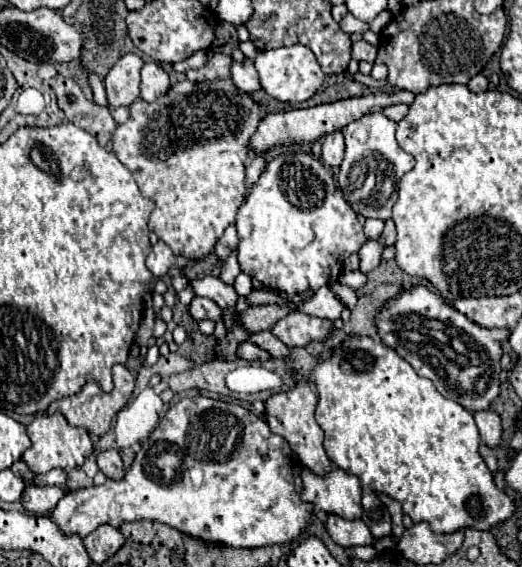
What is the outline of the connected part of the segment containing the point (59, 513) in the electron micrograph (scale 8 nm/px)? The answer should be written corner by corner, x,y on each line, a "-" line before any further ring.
186,397
172,405
158,427
142,443
132,467
122,481
108,479
104,485
70,489
58,501
50,517
64,535
86,537
98,525
118,527
124,521
158,521
186,535
234,549
256,549
296,541
312,523
314,505
300,499
302,463
284,437
270,431
268,423
252,411
208,397

